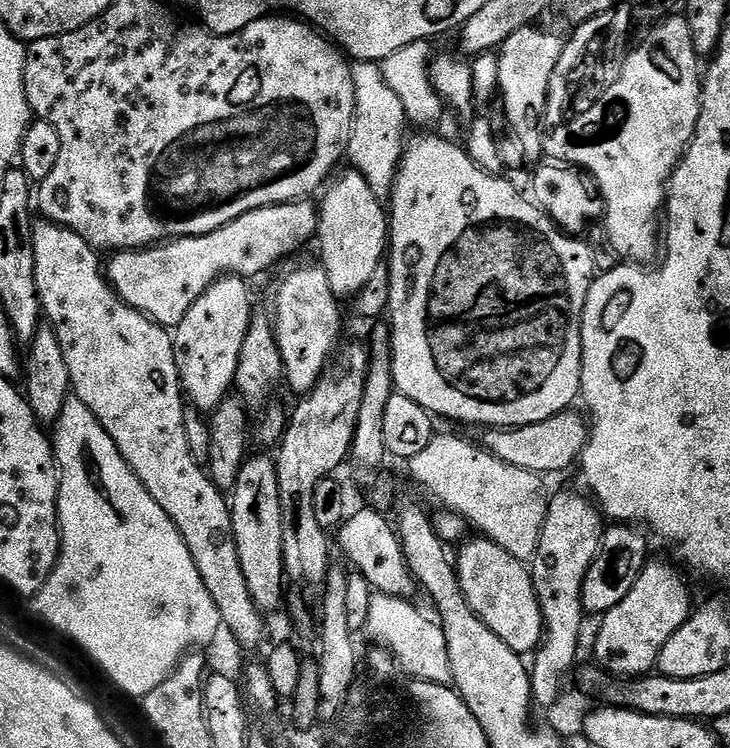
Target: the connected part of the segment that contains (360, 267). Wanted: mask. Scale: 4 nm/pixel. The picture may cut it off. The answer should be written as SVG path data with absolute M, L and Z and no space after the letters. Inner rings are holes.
M355 170L348 173L329 190L323 193L324 201L319 201L320 227L318 229L318 241L320 240L319 263L326 270L326 278L334 290L337 298L353 298L362 291L363 287L370 282L374 270L385 259L386 249L390 244L390 216L385 205L379 198L374 196L366 178L360 176Z

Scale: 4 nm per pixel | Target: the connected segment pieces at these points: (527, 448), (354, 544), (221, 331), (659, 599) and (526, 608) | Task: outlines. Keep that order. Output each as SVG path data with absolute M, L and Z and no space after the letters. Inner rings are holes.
M565 410L542 422L534 422L521 428L488 428L482 444L490 455L510 466L539 474L564 472L571 464L573 467L579 461L580 453L588 441L590 424L581 416L576 410Z
M372 506L367 507L353 516L351 513L338 528L340 548L348 555L347 563L355 571L361 572L375 591L385 592L391 596L411 597L411 592L417 591L418 585L408 568L395 527L390 523L389 517L388 520L384 517L387 515L383 511Z
M221 276L190 306L182 322L174 329L172 349L180 375L182 395L195 411L210 414L227 399L236 383L238 358L242 342L246 342L248 327L252 325L254 309L252 296L243 279Z
M649 559L644 569L638 574L630 594L614 606L614 610L603 613L600 629L596 632L596 660L605 673L613 672L621 678L639 678L649 675L659 665L662 646L670 642L670 638L688 621L694 611L694 603L688 597L688 584L684 576L672 564L663 564L660 560Z
M487 538L469 539L459 545L455 553L456 578L462 588L462 594L468 605L510 646L510 650L521 654L535 653L544 639L544 619L534 594L532 573L523 560L514 558L500 545ZM469 543L469 544L468 544Z

